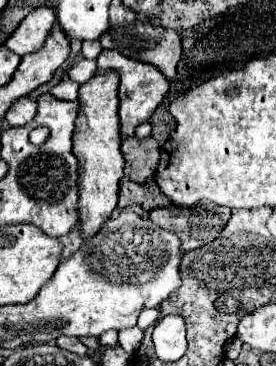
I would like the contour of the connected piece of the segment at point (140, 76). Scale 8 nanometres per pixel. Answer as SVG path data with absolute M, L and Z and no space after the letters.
M102 50L100 54L100 68L108 70L114 68L120 74L120 88L118 88L118 98L120 98L120 124L122 124L122 136L134 136L134 128L140 122L146 122L154 110L158 108L158 104L162 102L162 98L168 92L168 80L164 78L164 74L152 66L152 64L144 64L138 60L132 60L116 50Z

